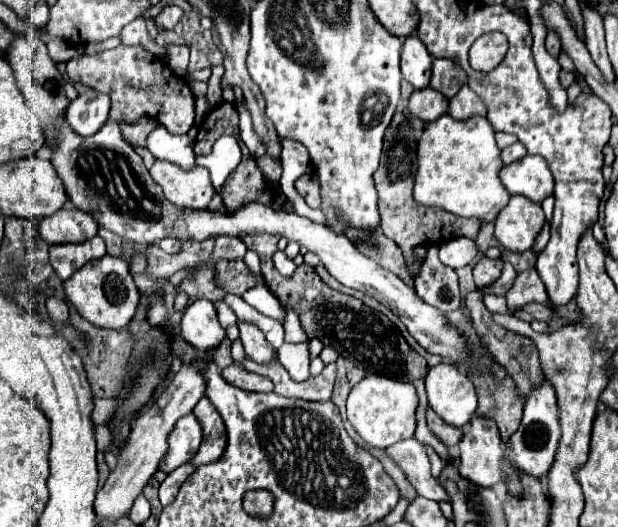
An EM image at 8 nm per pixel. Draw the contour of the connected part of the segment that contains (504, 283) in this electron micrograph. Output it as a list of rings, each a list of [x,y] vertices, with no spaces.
[[[505,262],[505,266],[503,266],[503,274],[501,274],[501,278],[493,284],[493,286],[489,286],[489,288],[485,288],[485,290],[481,290],[481,294],[505,294],[511,286],[513,286],[513,282],[515,282],[515,276],[517,276],[517,272],[515,272],[515,268],[509,264],[509,262]]]

